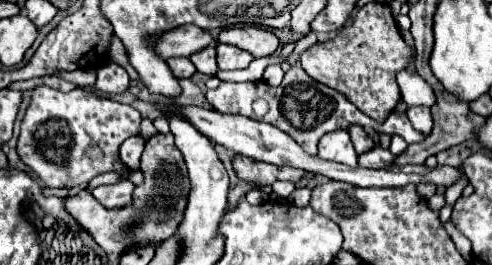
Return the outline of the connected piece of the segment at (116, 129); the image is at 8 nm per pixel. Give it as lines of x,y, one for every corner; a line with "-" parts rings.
39,86
31,94
31,104
21,122
17,154
49,188
75,188
103,172
125,172
119,160
119,146
129,136
135,136
141,124
141,114
127,104
87,94
75,88
67,94

